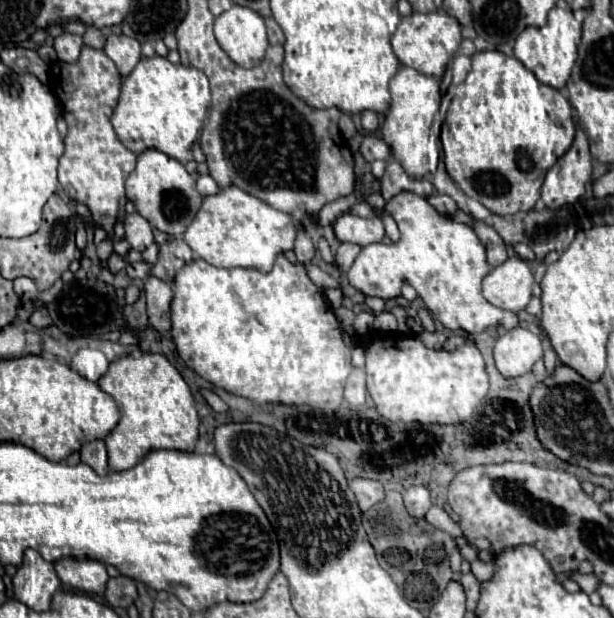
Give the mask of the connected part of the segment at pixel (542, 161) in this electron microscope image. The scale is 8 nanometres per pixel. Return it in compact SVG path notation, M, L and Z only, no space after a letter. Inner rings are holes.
M497 50L479 52L467 58L456 55L442 81L452 81L443 96L452 98L440 133L449 176L469 198L479 200L493 214L505 216L529 212L539 200L543 174L553 166L557 156L563 156L569 150L569 144L573 144L575 124L569 102L560 90L541 84L535 74L527 70L515 56L505 56ZM462 69L465 73L464 80L456 80L456 75L460 74Z

